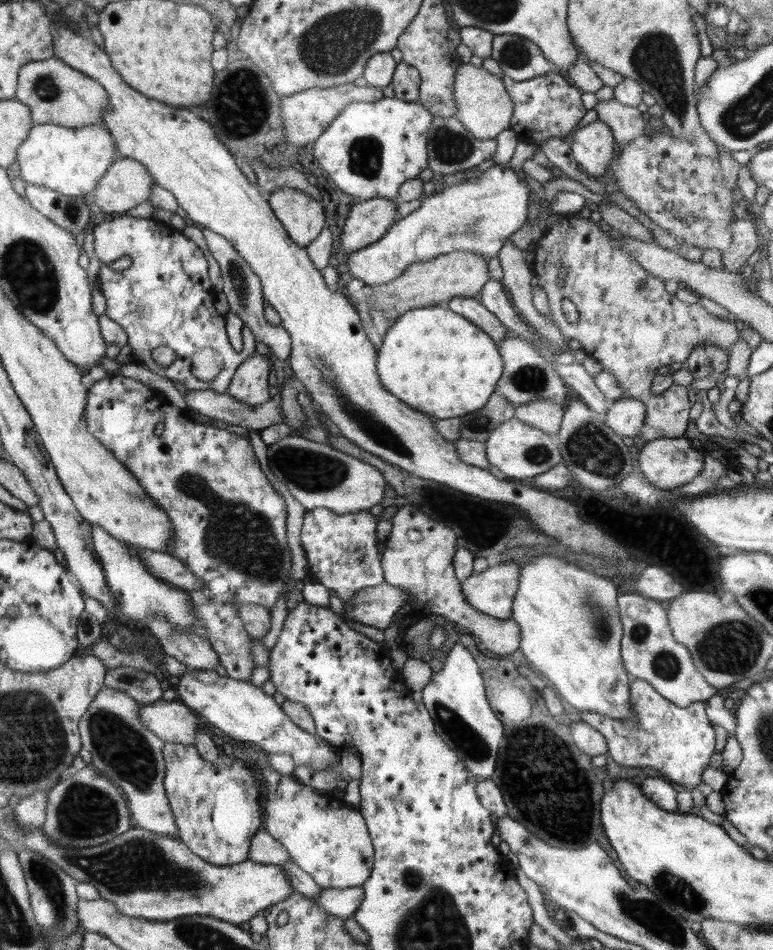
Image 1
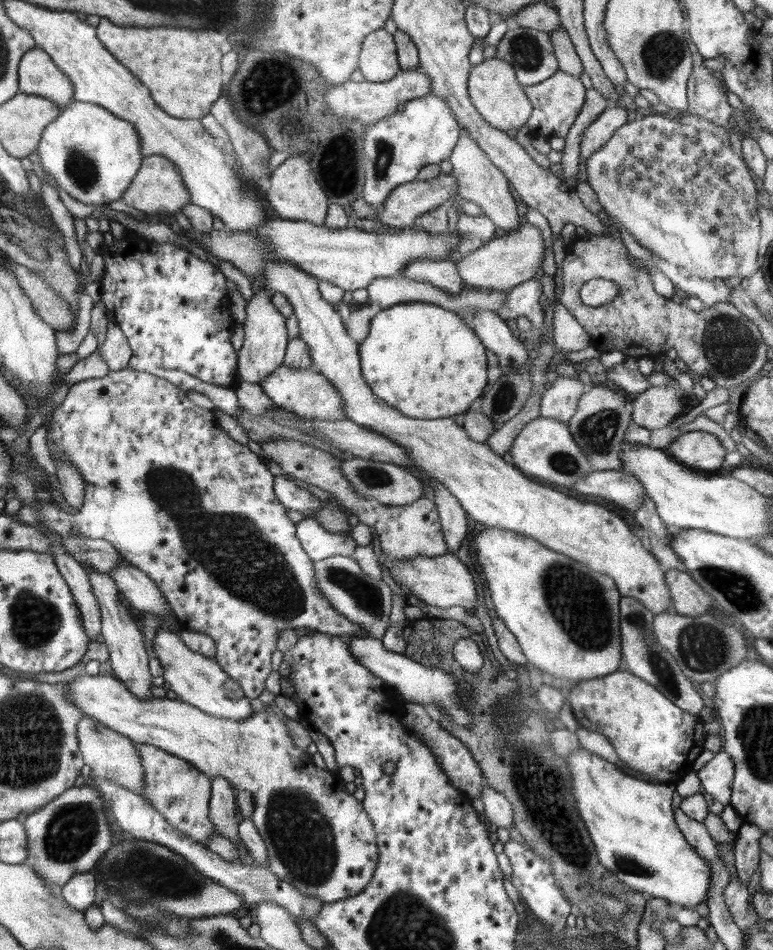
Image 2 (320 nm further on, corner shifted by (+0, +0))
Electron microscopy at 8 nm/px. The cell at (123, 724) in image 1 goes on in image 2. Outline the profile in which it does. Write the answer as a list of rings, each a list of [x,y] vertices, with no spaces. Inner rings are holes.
[[[86,715],[77,724],[77,739],[84,764],[90,766],[92,776],[115,782],[143,797],[145,774],[133,740]]]

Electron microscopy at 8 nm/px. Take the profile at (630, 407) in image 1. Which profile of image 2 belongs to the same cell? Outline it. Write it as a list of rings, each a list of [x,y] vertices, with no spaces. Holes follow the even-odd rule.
[[[678,382],[669,386],[651,386],[645,392],[630,399],[632,420],[649,431],[664,428],[681,416],[687,397],[678,396]]]

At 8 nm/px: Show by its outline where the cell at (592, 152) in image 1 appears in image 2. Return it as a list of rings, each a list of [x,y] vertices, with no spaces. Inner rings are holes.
[[[616,106],[604,109],[582,134],[581,158],[586,160],[590,155],[593,155],[624,124],[627,124],[625,108]]]

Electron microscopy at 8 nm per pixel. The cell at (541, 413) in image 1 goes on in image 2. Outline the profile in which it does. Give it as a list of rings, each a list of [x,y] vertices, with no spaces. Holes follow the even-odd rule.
[[[559,376],[552,387],[544,392],[541,399],[540,417],[558,419],[566,424],[576,414],[578,401],[588,386],[585,377]]]

